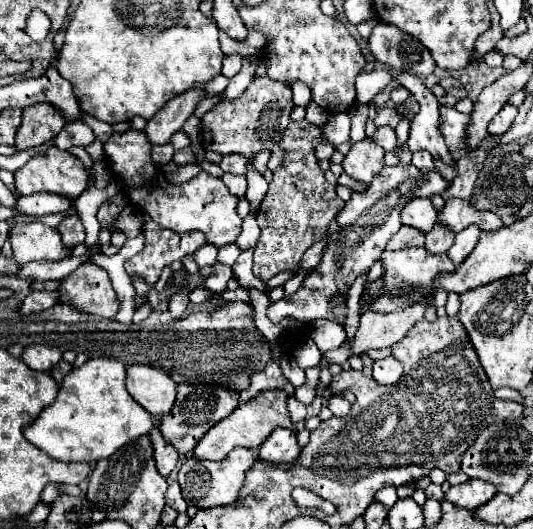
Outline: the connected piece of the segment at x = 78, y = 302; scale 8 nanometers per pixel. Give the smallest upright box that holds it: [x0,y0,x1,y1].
[59,261,119,319]

